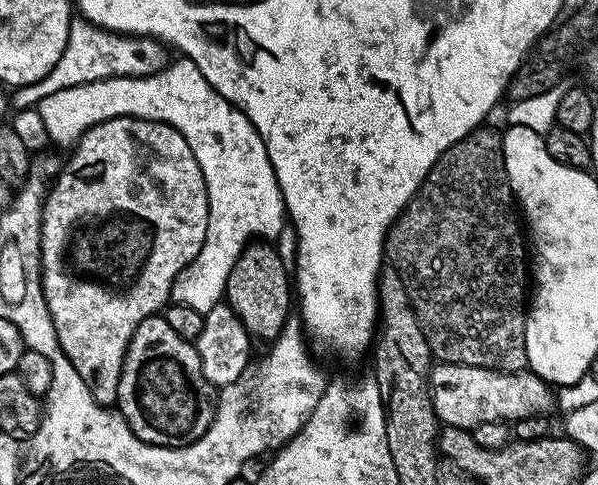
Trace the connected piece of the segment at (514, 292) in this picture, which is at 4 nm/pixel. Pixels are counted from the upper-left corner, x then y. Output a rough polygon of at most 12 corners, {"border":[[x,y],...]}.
{"border":[[475,129],[387,232],[436,362],[527,369],[529,249]]}

